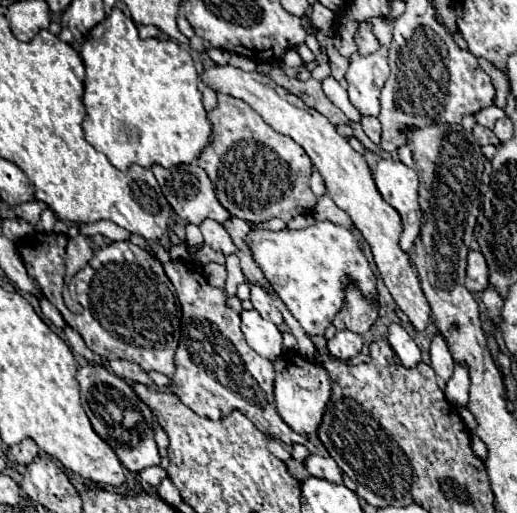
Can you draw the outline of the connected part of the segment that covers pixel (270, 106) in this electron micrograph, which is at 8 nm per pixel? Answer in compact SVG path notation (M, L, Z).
M213 65L213 67L203 69L201 81L207 87L211 87L215 93L223 93L223 95L231 95L231 97L247 101L275 131L291 137L307 151L315 169L321 173L331 199L351 217L353 225L361 231L361 235L371 245L373 259L375 259L375 263L381 271L383 283L387 285L395 303L401 307L403 313L407 313L413 327L417 331L423 331L431 321L431 307L419 287L419 279L409 263L409 255L403 253L397 245L397 239L403 231L401 217L389 203L383 201L381 193L377 191L377 187L373 183L371 169L365 163L363 155L357 153L349 145L349 141L335 131L335 125L331 125L321 113L317 113L313 107L305 105L305 101L301 97L297 97L291 91L287 91L285 87L277 85L271 77L267 77L263 73L257 73L257 71L247 73L247 71L231 67L231 65L223 65L223 67Z

